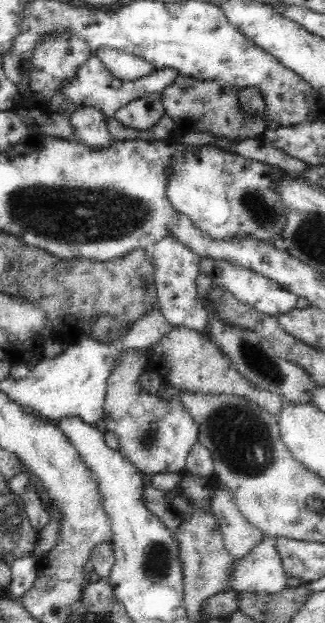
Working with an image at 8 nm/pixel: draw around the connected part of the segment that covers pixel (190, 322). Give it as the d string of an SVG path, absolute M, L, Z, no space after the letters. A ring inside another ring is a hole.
M163 238L150 251L154 265L154 283L157 287L158 304L161 314L172 327L186 327L205 334L207 311L203 309L201 300L197 298L195 280L199 276L199 256L194 250L187 248L177 239Z

